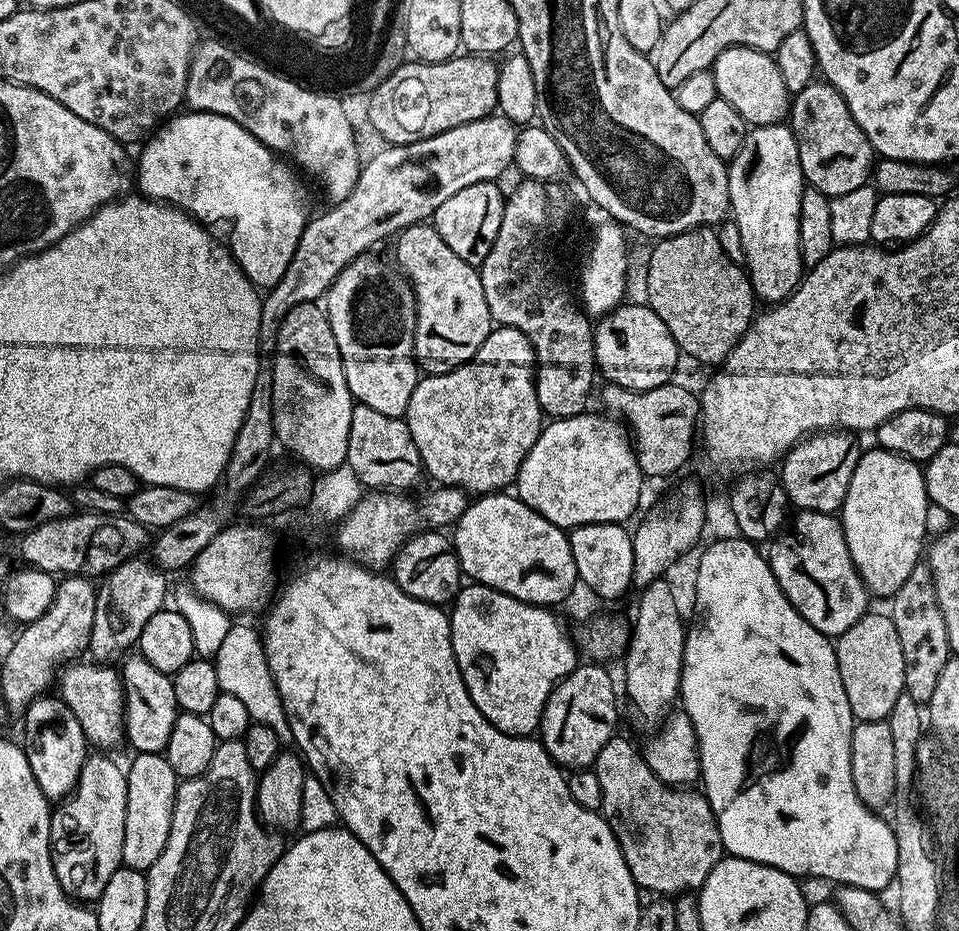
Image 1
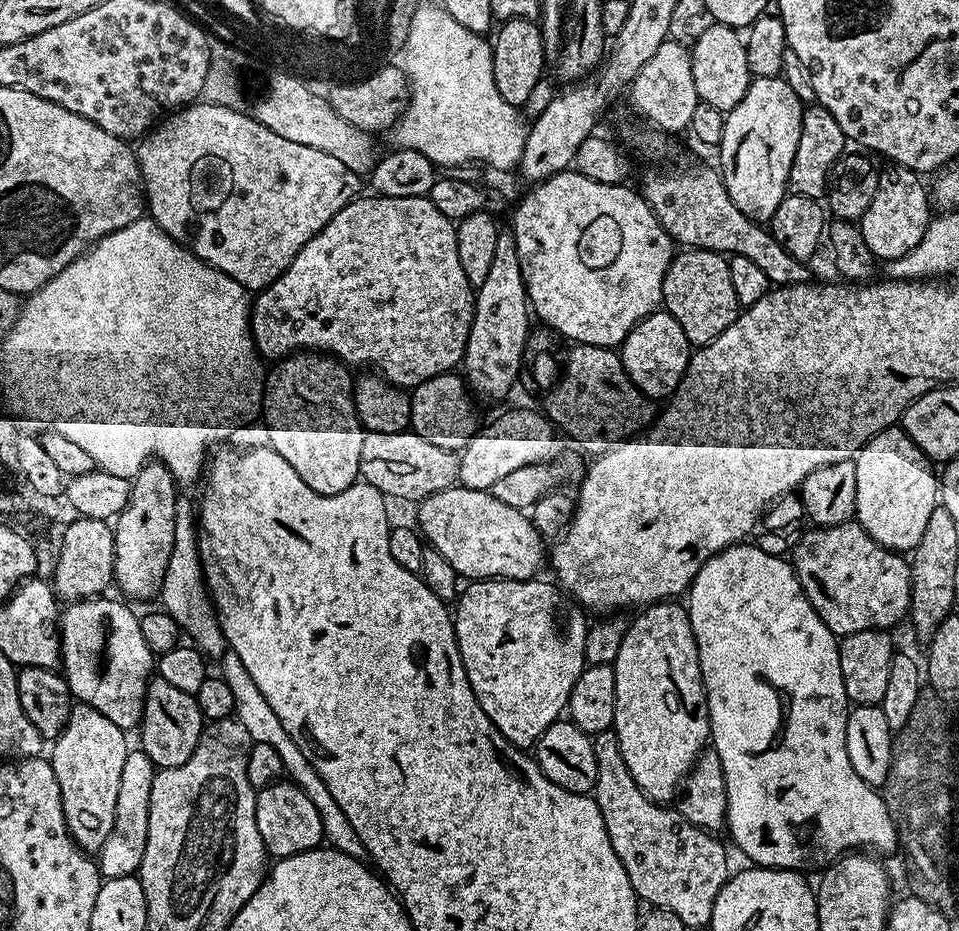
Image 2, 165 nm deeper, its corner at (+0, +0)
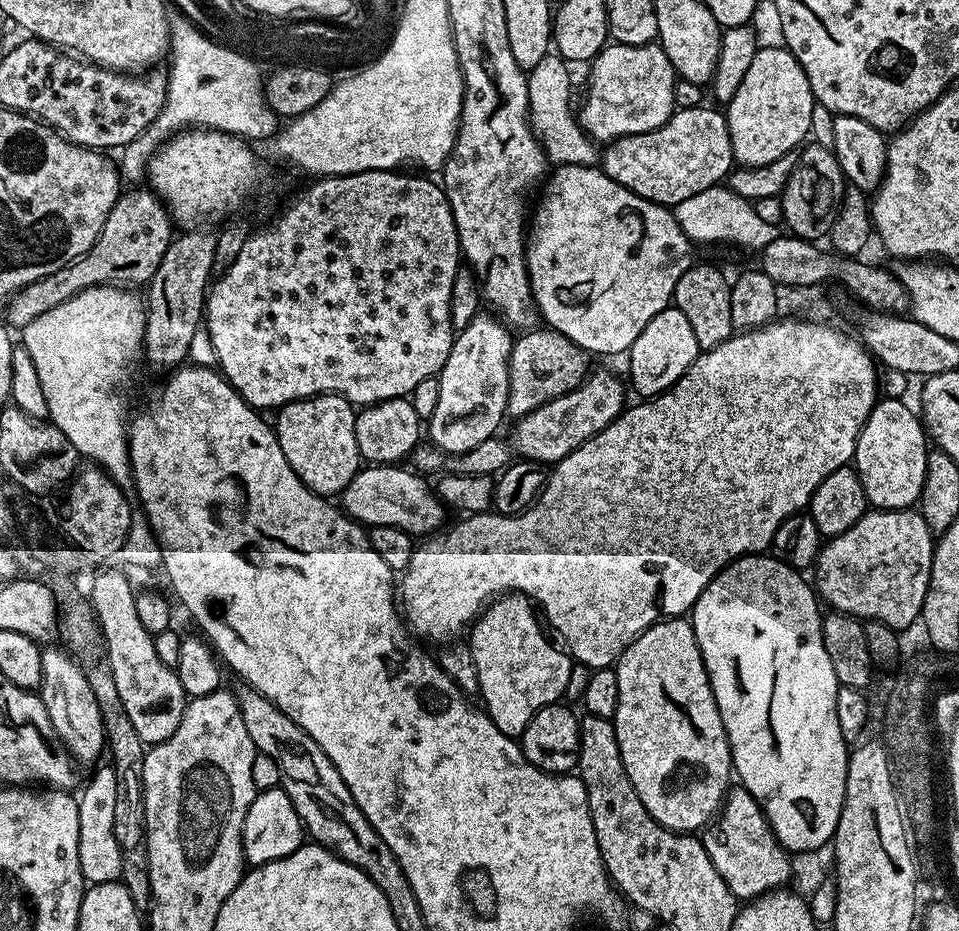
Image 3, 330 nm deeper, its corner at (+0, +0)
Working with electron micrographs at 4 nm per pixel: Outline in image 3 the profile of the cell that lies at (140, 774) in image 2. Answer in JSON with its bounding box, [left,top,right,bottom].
[78,766,122,885]

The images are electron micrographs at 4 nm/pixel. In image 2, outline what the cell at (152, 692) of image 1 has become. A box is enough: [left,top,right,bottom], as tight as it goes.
[58,598,154,730]

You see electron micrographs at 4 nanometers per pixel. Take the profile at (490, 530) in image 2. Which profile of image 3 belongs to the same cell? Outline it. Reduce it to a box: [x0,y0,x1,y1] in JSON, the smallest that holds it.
[342,464,446,538]

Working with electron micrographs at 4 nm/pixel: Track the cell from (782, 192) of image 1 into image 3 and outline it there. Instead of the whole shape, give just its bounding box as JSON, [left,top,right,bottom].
[726,46,816,168]

